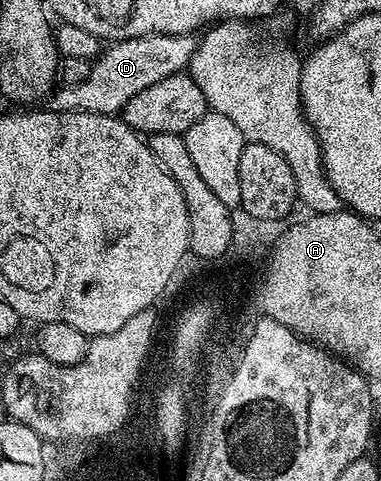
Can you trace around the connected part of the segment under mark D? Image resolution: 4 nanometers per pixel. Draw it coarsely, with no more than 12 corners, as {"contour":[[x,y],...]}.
{"contour":[[188,34],[119,39],[52,111],[119,113],[151,84],[185,71]]}

